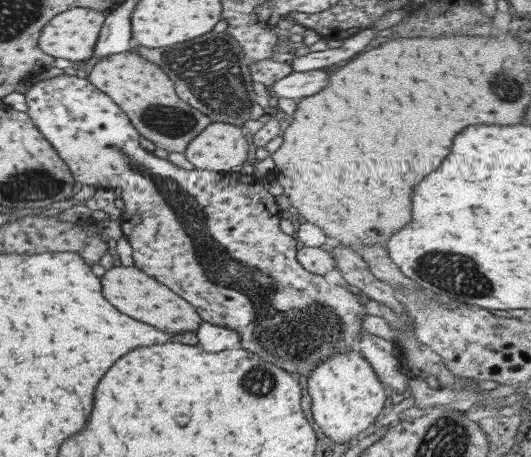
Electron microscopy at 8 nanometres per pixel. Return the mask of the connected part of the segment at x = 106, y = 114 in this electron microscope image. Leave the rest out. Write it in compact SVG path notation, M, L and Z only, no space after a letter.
M61 74L52 78L40 80L34 84L30 84L27 92L24 93L26 99L26 114L34 127L44 136L44 138L52 145L57 155L64 161L64 164L70 169L70 174L75 181L88 186L105 187L107 185L120 184L122 187L121 199L123 200L123 209L119 214L117 221L119 222L122 236L125 238L132 250L133 268L144 272L146 276L154 278L158 282L166 285L172 292L183 298L188 304L194 307L198 316L204 321L214 326L222 326L222 328L230 328L234 330L241 340L241 348L252 352L264 360L270 362L274 366L278 366L284 372L290 373L296 377L298 375L310 376L310 372L314 370L316 364L320 364L322 360L326 360L328 356L336 354L336 352L344 352L356 348L358 342L358 334L364 331L362 328L362 318L364 318L364 307L360 305L360 301L347 291L346 289L335 285L328 284L322 275L308 272L300 266L295 259L296 239L290 235L280 231L280 209L276 205L274 198L264 190L262 184L258 184L252 190L252 182L248 176L238 174L238 184L232 178L226 178L226 174L209 170L185 170L179 168L169 162L167 159L158 158L158 156L143 150L138 142L139 135L136 130L129 124L124 111L120 110L108 96L100 92L94 85L90 84L86 78L79 78L76 75Z

